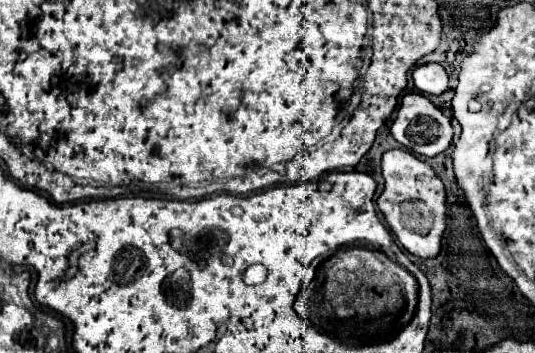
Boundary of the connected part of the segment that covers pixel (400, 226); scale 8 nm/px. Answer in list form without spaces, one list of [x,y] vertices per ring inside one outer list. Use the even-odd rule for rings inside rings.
[[[401,148],[385,152],[381,168],[385,176],[385,190],[379,196],[377,206],[383,212],[385,222],[407,252],[421,260],[437,258],[441,252],[441,238],[447,228],[447,190],[441,178],[427,162]]]

